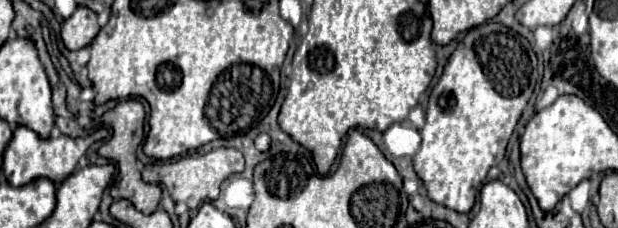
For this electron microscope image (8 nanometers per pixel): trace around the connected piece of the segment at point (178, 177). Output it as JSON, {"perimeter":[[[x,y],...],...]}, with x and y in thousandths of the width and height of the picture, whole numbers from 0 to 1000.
{"perimeter":[[[356,645],[346,654],[333,680],[298,680],[285,706],[275,706],[269,724],[239,724],[230,759],[230,785],[239,803],[256,803],[265,811],[275,846],[275,864],[285,890],[301,890],[304,917],[320,917],[333,882],[346,882],[356,855],[356,820],[366,785],[388,768],[395,750],[395,689],[388,662],[372,654],[372,645]]]}

